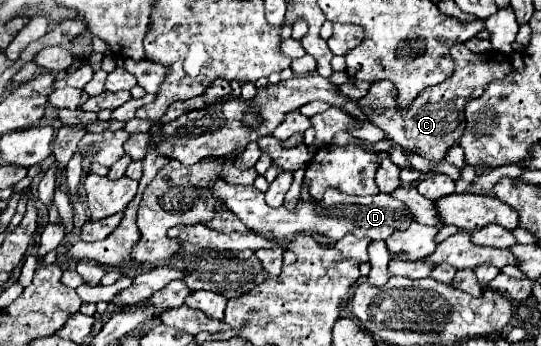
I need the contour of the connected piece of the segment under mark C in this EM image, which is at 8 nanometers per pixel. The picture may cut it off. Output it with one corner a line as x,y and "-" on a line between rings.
455,44
451,48
451,58
455,60
455,74
447,78
447,82
439,86
425,88
419,98
411,104
407,112
399,112
395,108
395,86
387,80
371,84
367,96
359,100
359,108
365,112
371,124
381,128
397,146
409,152
417,152
419,156
427,160
441,160
445,158
447,150
455,144
459,144
463,130
465,130
465,104
477,96
483,94
485,86
491,80
505,78
513,66
511,60
504,54
496,51
481,56
485,64
475,64
475,54
469,52
463,44

